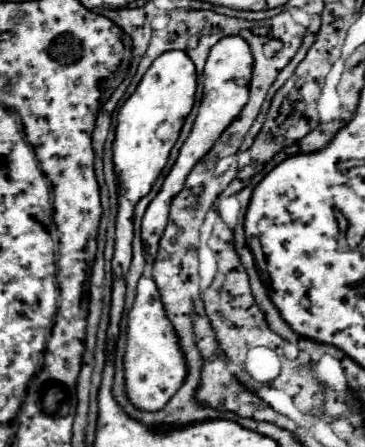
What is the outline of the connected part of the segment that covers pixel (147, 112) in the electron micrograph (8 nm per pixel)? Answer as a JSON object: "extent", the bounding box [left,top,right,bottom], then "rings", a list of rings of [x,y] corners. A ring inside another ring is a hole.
{"extent":[107,51,197,340],"rings":[[[165,51],[165,55],[159,55],[151,63],[141,83],[137,85],[135,93],[123,103],[123,107],[117,113],[113,161],[115,161],[117,181],[119,181],[119,213],[117,213],[117,225],[115,225],[115,255],[112,259],[111,320],[107,330],[110,340],[118,339],[125,305],[125,275],[131,263],[133,209],[139,203],[139,199],[151,191],[161,169],[165,167],[169,151],[175,145],[179,131],[183,127],[183,121],[195,103],[195,89],[197,89],[197,75],[195,75],[195,65],[189,59],[189,55],[185,55],[185,51]],[[161,127],[167,127],[165,135],[159,131]]]}

